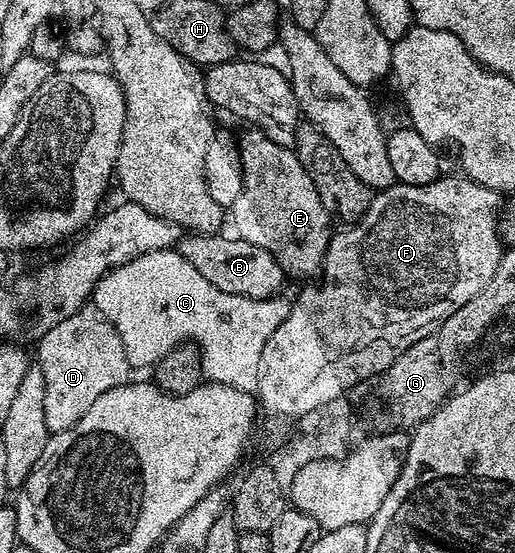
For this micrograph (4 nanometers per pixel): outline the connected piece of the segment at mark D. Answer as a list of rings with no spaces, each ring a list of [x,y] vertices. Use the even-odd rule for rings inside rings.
[[[92,304],[80,306],[71,316],[59,320],[51,329],[40,335],[41,343],[37,346],[36,365],[43,372],[43,384],[47,384],[47,392],[43,392],[43,416],[47,419],[47,428],[50,432],[70,430],[78,420],[103,396],[103,392],[111,392],[111,388],[122,386],[130,381],[131,367],[127,360],[127,352],[123,348],[123,340],[119,340],[119,332]]]

